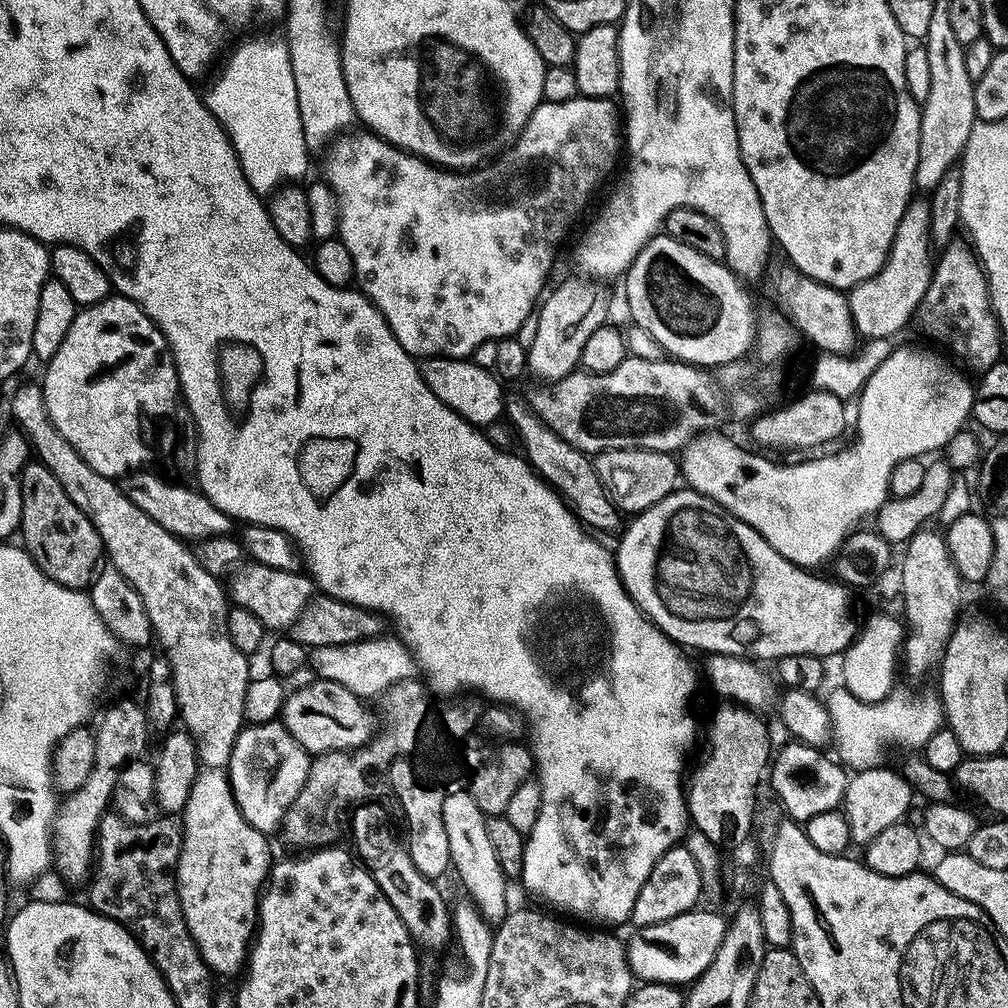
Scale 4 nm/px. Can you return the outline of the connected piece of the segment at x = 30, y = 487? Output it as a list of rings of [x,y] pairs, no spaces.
[[[29,463],[24,470],[24,505],[20,532],[32,561],[44,571],[48,579],[58,582],[63,588],[84,590],[91,585],[102,557],[105,555],[104,543],[83,510],[74,506],[70,494],[62,490],[62,482],[50,474],[45,464]]]

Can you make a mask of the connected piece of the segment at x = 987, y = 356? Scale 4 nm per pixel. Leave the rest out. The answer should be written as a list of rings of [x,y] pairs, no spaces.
[[[951,246],[942,252],[938,263],[935,265],[930,290],[922,302],[918,313],[918,325],[932,340],[945,344],[960,360],[965,360],[972,368],[977,368],[977,373],[983,374],[990,371],[996,364],[1001,363],[1004,352],[1002,337],[1000,335],[1000,322],[992,310],[992,295],[988,293],[988,277],[973,249]]]

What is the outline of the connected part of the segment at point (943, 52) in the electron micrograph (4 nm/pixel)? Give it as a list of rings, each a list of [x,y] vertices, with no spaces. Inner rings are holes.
[[[940,14],[930,23],[926,39],[930,58],[930,98],[922,106],[922,134],[918,158],[917,189],[931,194],[946,177],[948,171],[961,163],[970,134],[976,129],[976,86],[974,72],[968,69],[965,45],[954,38],[954,28],[948,24],[947,15]]]

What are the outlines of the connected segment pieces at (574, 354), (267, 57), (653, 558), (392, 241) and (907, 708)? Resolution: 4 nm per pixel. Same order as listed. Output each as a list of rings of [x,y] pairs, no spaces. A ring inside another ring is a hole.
[[[584,283],[588,284],[560,288],[539,305],[538,336],[534,346],[528,350],[528,371],[533,377],[536,375],[538,379],[547,382],[565,380],[581,367],[586,342],[590,342],[597,330],[609,323],[607,294],[595,288],[600,287],[595,283]]]
[[[283,39],[252,40],[242,45],[208,96],[206,92],[206,103],[232,140],[257,196],[267,197],[289,182],[300,182],[307,174],[310,153],[298,110],[298,86],[294,86],[294,70]]]
[[[677,490],[671,496],[667,496],[662,502],[655,504],[650,510],[639,513],[636,520],[628,528],[628,533],[620,540],[620,553],[615,553],[614,559],[616,567],[620,570],[620,581],[628,592],[628,597],[636,603],[641,612],[664,631],[664,635],[669,640],[675,642],[678,646],[685,649],[697,648],[700,652],[715,654],[718,656],[738,656],[741,658],[751,658],[756,662],[765,662],[764,660],[773,660],[779,662],[785,660],[788,656],[815,656],[817,658],[829,658],[828,656],[839,657],[841,654],[851,648],[854,641],[852,634],[852,604],[848,601],[847,587],[839,583],[831,584],[828,580],[819,580],[819,575],[811,571],[800,568],[797,564],[791,564],[762,534],[758,534],[747,524],[738,519],[737,516],[726,511],[718,502],[706,498],[701,492],[691,490]]]
[[[577,98],[561,104],[540,104],[530,118],[528,129],[512,145],[503,157],[504,168],[512,176],[487,176],[484,170],[471,174],[453,174],[441,170],[427,160],[421,160],[412,153],[403,151],[388,143],[387,139],[375,134],[352,136],[335,141],[332,152],[332,177],[330,183],[340,200],[340,234],[346,250],[350,250],[356,267],[356,284],[373,306],[384,315],[394,338],[402,342],[402,350],[417,358],[451,358],[462,360],[475,357],[475,352],[483,344],[491,345],[515,337],[519,329],[533,316],[545,295],[544,287],[548,284],[548,275],[552,272],[552,263],[556,260],[556,251],[560,243],[572,232],[572,227],[580,220],[580,215],[588,208],[592,195],[600,188],[600,183],[616,168],[616,159],[622,156],[622,112],[615,99],[590,100]]]
[[[839,686],[826,697],[826,707],[840,762],[855,773],[879,767],[884,748],[892,736],[903,736],[908,747],[921,751],[943,728],[946,720],[943,701],[937,693],[920,694],[901,688],[880,703],[868,704],[856,699],[844,686]]]

